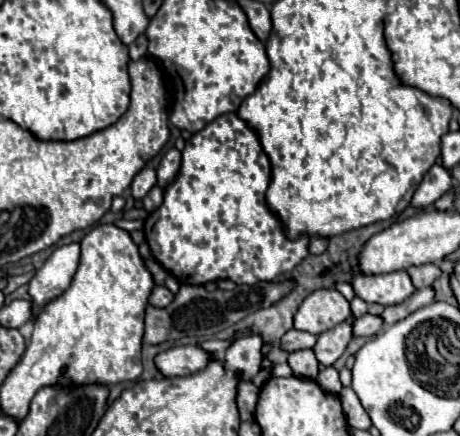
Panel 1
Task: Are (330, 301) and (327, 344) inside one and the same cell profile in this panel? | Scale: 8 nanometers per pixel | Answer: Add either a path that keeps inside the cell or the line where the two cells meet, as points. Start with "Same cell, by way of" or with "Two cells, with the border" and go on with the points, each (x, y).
Two cells, with the border (318, 336), (352, 317)

